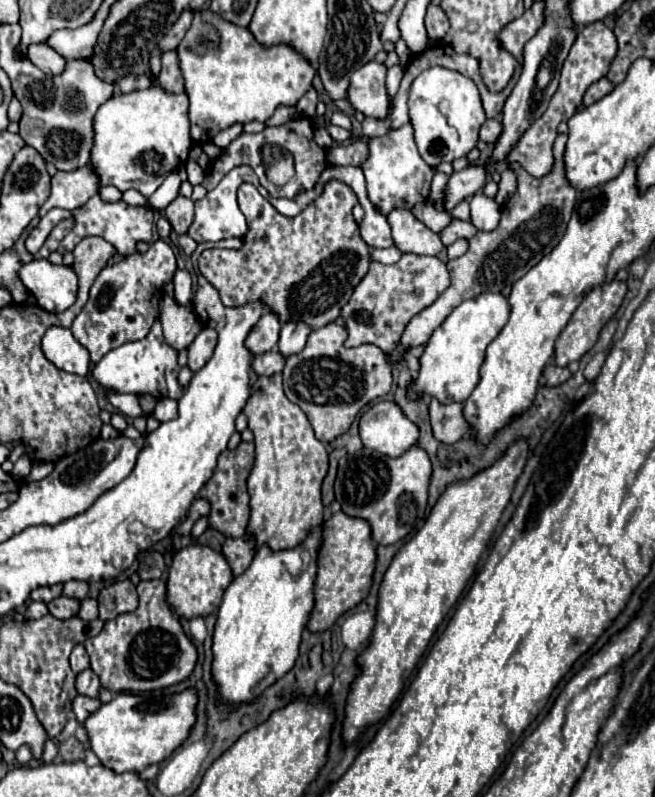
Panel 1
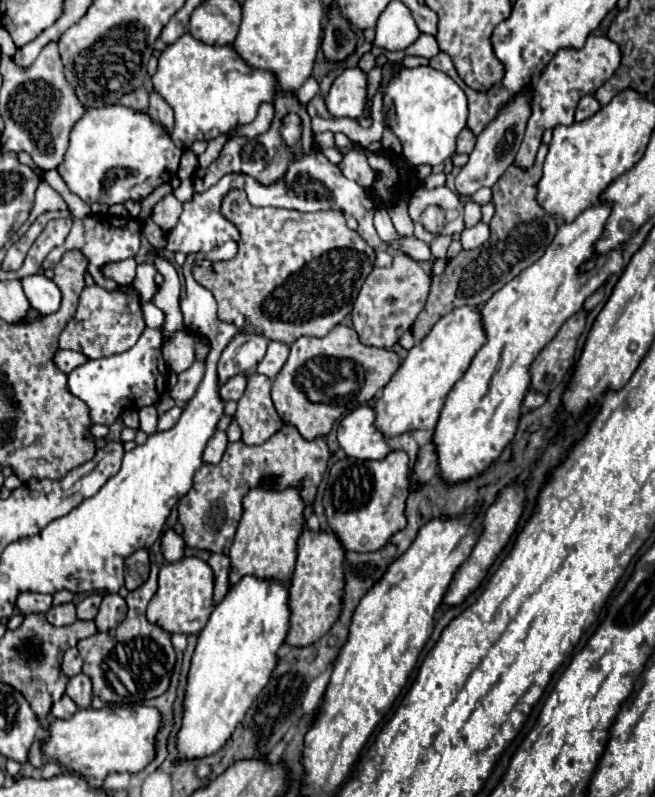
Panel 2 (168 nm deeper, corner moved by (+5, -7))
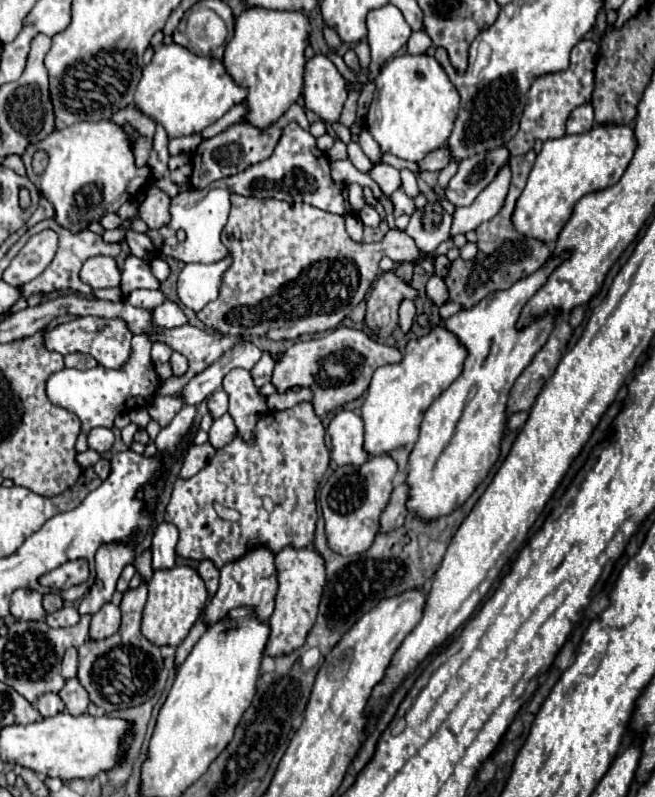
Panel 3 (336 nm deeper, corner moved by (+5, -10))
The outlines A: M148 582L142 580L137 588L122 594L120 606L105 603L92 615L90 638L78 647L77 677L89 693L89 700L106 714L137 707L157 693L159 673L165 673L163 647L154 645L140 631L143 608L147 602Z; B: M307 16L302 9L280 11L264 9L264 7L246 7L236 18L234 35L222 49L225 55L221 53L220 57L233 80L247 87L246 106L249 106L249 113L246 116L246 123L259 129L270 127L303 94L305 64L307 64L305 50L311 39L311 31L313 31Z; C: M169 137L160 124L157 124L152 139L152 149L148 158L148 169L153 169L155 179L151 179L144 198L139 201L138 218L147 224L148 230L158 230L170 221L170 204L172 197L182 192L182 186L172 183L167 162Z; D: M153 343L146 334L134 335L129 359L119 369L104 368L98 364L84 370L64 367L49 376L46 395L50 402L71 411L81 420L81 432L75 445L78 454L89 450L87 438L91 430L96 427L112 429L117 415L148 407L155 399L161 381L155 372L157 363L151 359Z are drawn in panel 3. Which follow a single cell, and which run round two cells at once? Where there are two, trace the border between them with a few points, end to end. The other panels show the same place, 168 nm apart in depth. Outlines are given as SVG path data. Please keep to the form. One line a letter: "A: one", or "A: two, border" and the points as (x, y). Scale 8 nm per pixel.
A: two, border (120, 606), (121, 622), (114, 633), (102, 639), (90, 638)
B: one
C: two, border (150, 183), (158, 186), (171, 198)
D: one

